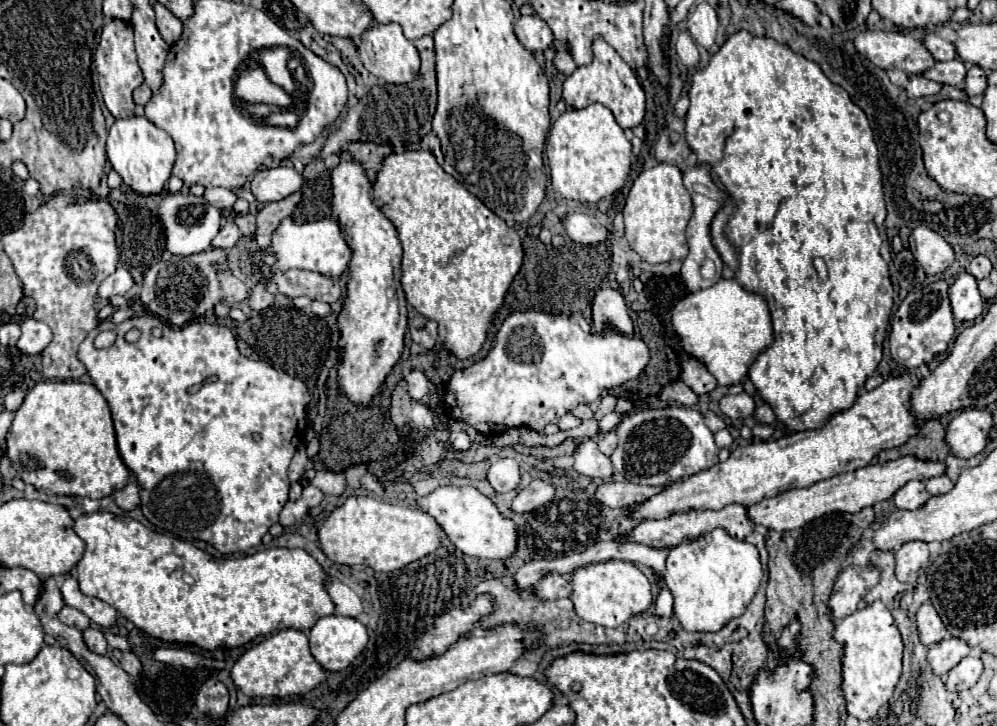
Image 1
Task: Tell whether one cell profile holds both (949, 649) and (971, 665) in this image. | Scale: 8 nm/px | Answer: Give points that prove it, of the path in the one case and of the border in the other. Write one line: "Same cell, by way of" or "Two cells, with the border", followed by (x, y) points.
Two cells, with the border (942, 678), (962, 658), (969, 656)

